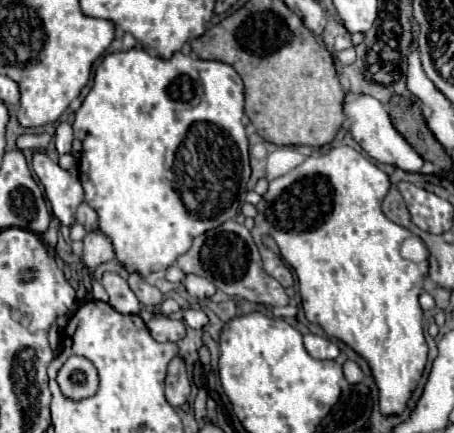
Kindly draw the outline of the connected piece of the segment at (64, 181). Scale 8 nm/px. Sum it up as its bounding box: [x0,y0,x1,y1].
[33,155,83,225]

